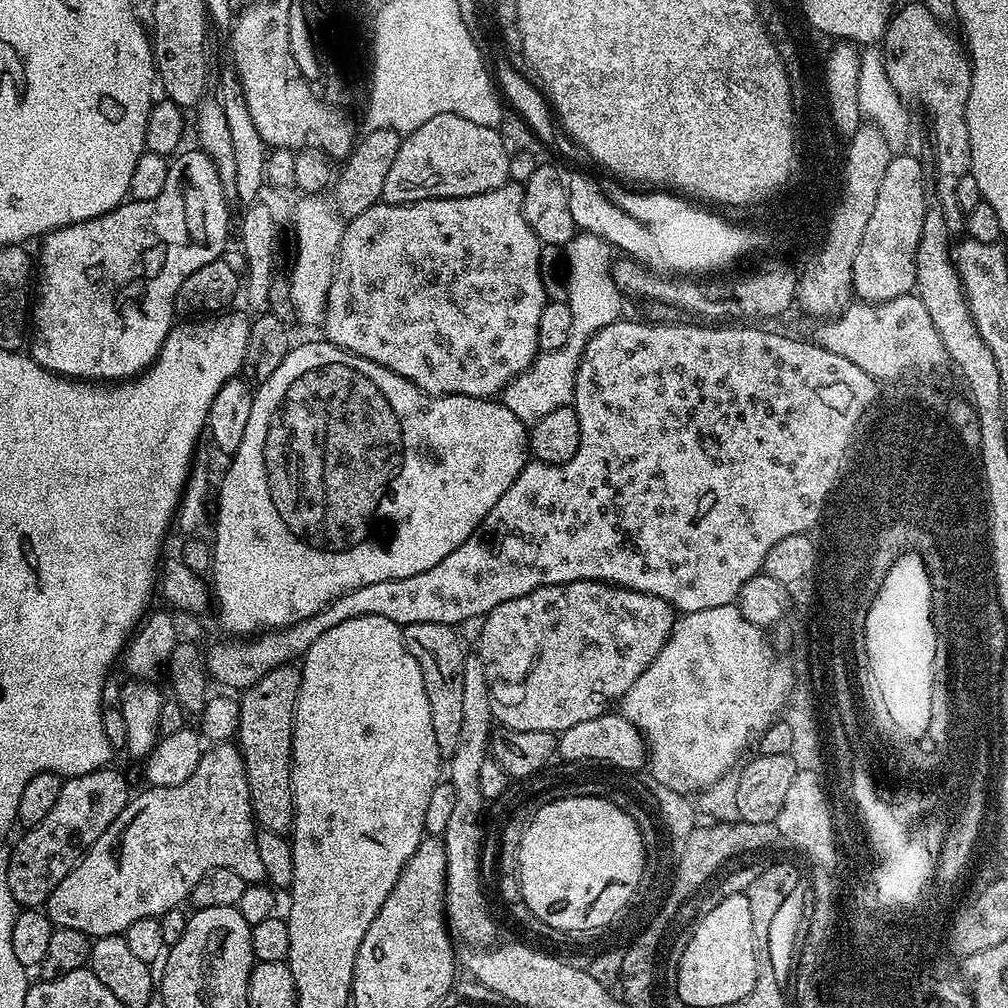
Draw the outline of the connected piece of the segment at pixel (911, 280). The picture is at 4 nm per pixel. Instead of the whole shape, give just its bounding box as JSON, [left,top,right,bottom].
[852,155,930,304]

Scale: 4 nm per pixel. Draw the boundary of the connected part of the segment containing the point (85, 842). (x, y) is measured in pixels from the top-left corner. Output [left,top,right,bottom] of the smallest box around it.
[9,766,129,908]

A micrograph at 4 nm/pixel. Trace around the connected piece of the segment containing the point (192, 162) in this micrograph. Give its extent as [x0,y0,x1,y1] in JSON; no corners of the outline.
[30,146,228,382]

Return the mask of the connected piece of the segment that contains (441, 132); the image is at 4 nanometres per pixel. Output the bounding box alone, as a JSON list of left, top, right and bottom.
[382,113,510,204]

